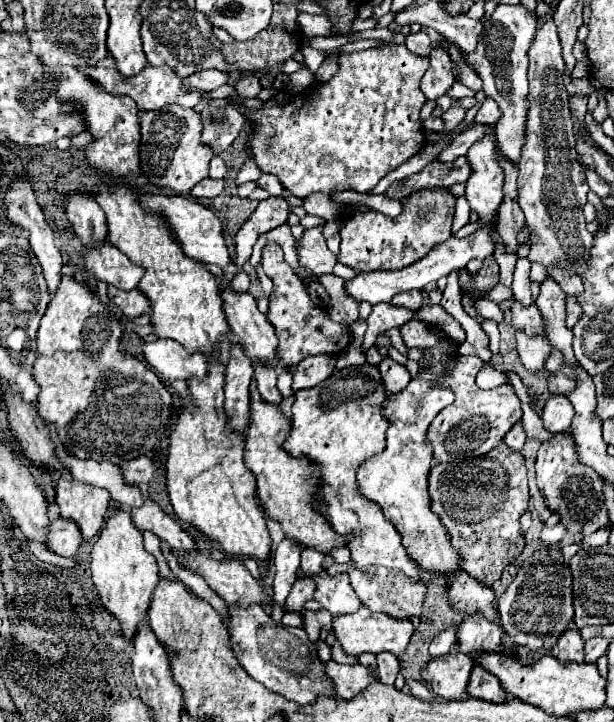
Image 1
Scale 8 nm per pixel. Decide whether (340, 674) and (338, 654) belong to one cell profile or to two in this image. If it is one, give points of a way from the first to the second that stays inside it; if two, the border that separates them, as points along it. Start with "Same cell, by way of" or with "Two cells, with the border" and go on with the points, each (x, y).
Two cells, with the border (333, 659), (336, 662), (347, 665), (359, 664)

